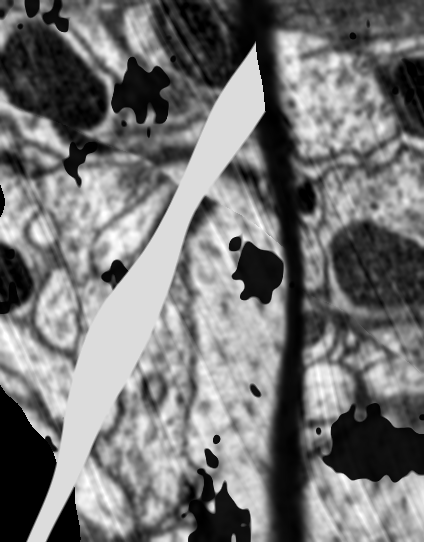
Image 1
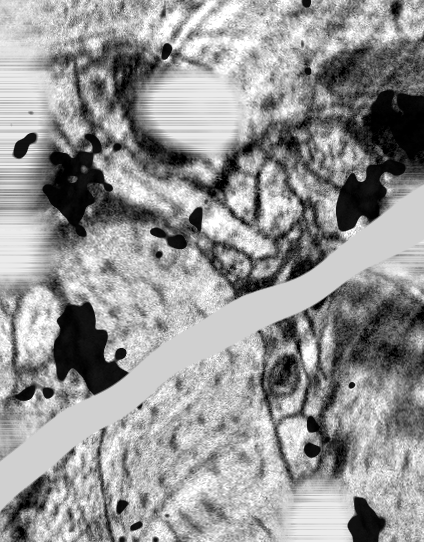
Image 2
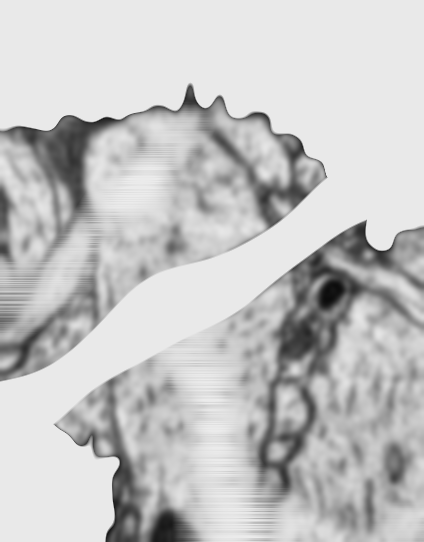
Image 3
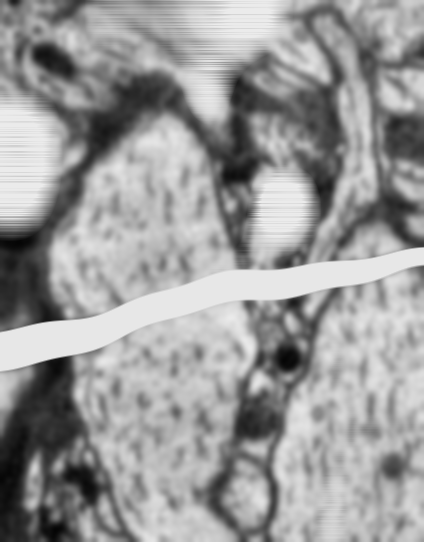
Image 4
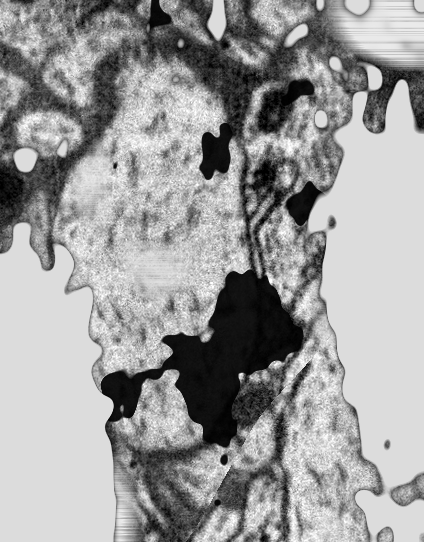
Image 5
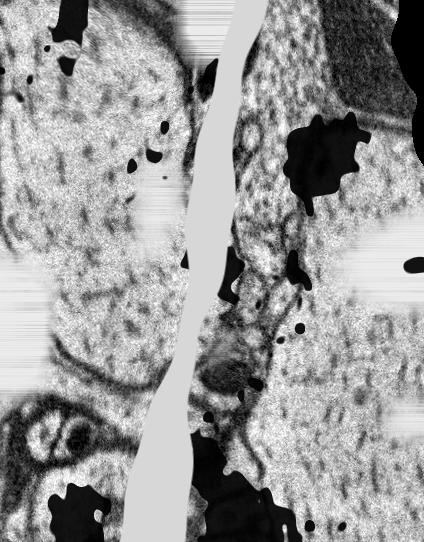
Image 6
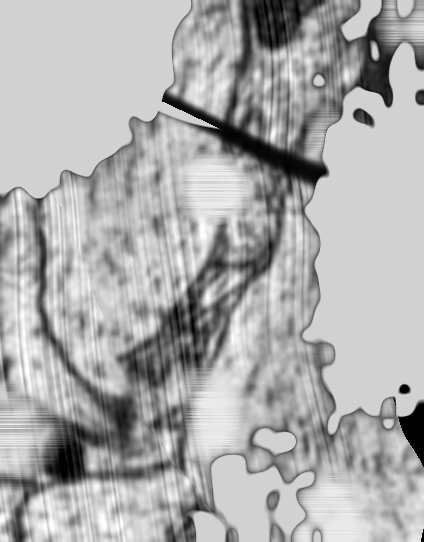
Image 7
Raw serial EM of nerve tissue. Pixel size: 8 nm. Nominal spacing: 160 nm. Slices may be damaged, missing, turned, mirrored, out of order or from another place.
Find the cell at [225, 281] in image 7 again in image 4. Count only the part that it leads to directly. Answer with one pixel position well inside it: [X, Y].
[356, 188]

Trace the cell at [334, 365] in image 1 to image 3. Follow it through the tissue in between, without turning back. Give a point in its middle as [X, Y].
[292, 410]

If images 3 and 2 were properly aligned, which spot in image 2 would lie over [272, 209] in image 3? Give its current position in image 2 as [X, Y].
[230, 261]

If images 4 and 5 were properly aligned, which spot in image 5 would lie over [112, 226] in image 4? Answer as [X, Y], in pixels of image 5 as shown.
[120, 212]

